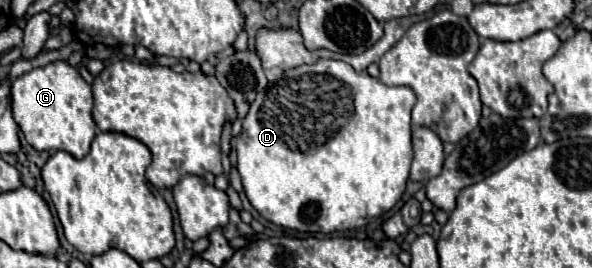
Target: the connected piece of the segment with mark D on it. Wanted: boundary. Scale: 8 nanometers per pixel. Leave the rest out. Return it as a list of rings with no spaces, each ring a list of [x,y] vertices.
[[[322,58],[314,64],[304,64],[304,66],[292,68],[292,70],[286,70],[282,80],[268,84],[268,88],[262,90],[262,94],[258,94],[258,98],[252,102],[252,106],[244,118],[242,132],[234,138],[234,146],[238,152],[238,172],[240,172],[242,186],[244,186],[244,192],[248,196],[250,204],[266,220],[270,220],[282,228],[290,228],[290,230],[298,230],[298,232],[332,234],[332,232],[352,230],[352,228],[370,224],[374,218],[378,218],[384,212],[388,212],[390,208],[394,208],[406,190],[410,162],[414,156],[412,138],[410,138],[410,112],[412,112],[414,104],[416,104],[416,94],[408,86],[386,86],[378,78],[372,78],[366,72],[356,72],[350,64],[340,62],[340,60]]]

